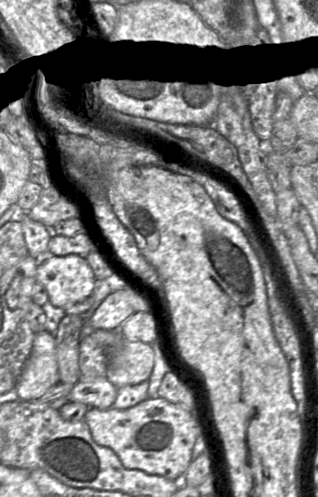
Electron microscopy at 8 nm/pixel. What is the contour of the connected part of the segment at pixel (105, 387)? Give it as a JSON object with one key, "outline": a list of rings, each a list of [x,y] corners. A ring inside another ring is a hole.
{"outline":[[[107,377],[82,378],[74,385],[68,395],[68,400],[72,402],[80,402],[89,408],[108,409],[112,407],[116,400],[118,388],[112,384]]]}

